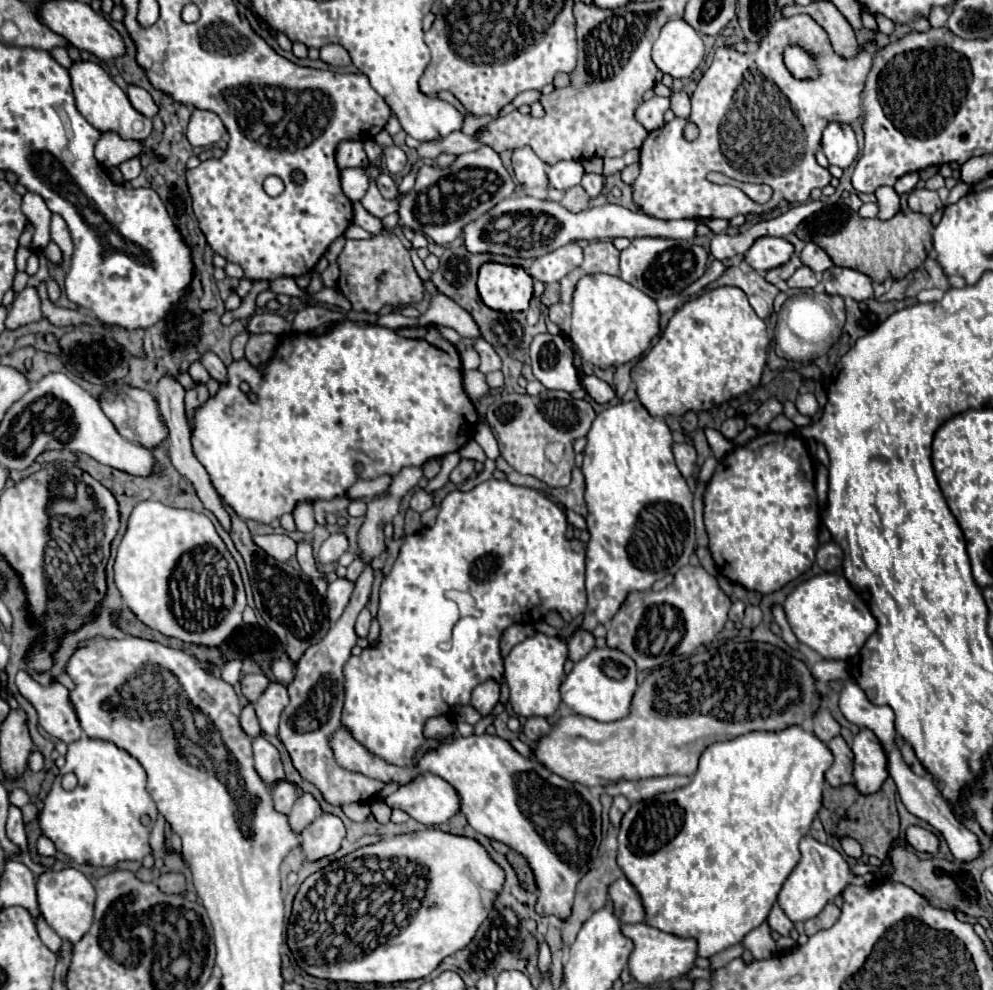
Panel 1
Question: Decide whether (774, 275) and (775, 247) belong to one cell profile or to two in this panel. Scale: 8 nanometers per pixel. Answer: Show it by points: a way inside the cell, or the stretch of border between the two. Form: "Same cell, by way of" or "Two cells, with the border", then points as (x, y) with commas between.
Two cells, with the border (765, 274), (771, 268), (777, 268), (777, 266), (789, 263), (794, 253)

